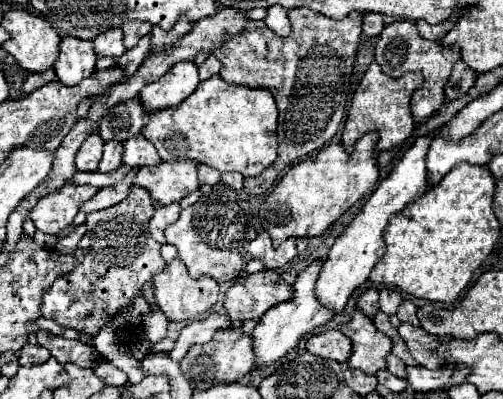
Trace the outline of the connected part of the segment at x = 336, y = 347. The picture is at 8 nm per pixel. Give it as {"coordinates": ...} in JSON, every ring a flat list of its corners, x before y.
{"coordinates":[[329,330,329,332,321,332,313,338,309,338,307,352,343,364,349,360,349,354,353,352,353,344,349,342,349,338,343,332]]}

